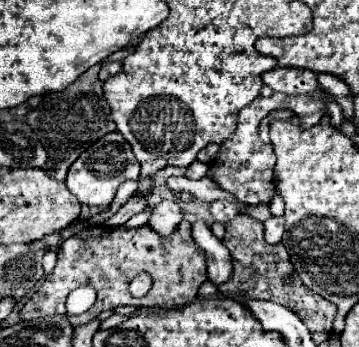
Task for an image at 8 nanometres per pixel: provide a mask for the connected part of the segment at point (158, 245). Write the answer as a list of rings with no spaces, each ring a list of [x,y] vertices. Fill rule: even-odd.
[[[182,220],[176,230],[170,236],[160,236],[152,232],[152,228],[142,226],[138,230],[124,230],[124,228],[102,228],[102,226],[88,226],[74,234],[72,238],[64,240],[58,248],[58,262],[56,268],[38,292],[24,304],[20,310],[22,320],[36,320],[42,316],[60,314],[66,316],[66,320],[72,326],[86,324],[94,320],[102,310],[114,310],[118,306],[148,306],[148,308],[176,308],[192,304],[198,298],[198,288],[208,280],[206,278],[206,256],[204,250],[196,246],[190,232],[190,222]],[[140,272],[150,274],[152,288],[146,296],[134,298],[128,292],[128,284],[132,278]],[[78,286],[92,286],[98,294],[96,304],[80,314],[80,316],[68,316],[66,314],[66,298],[68,294]]]

